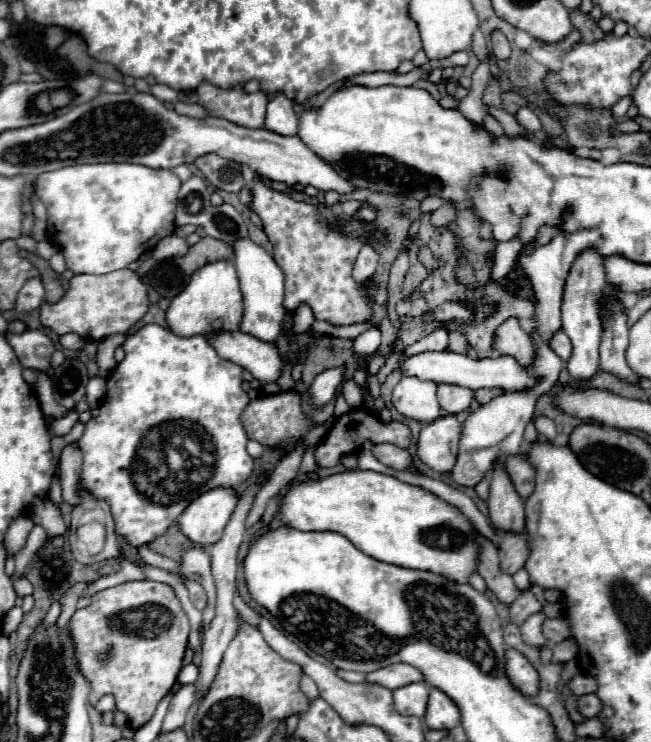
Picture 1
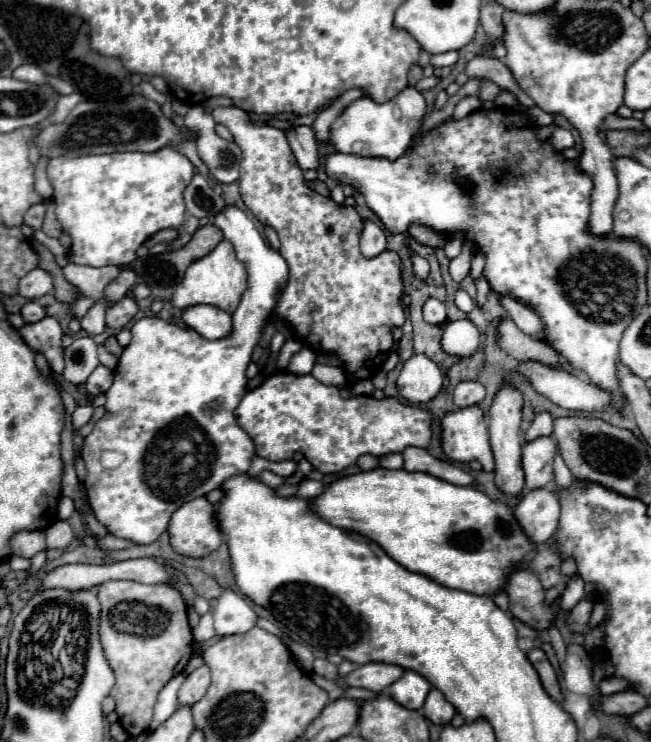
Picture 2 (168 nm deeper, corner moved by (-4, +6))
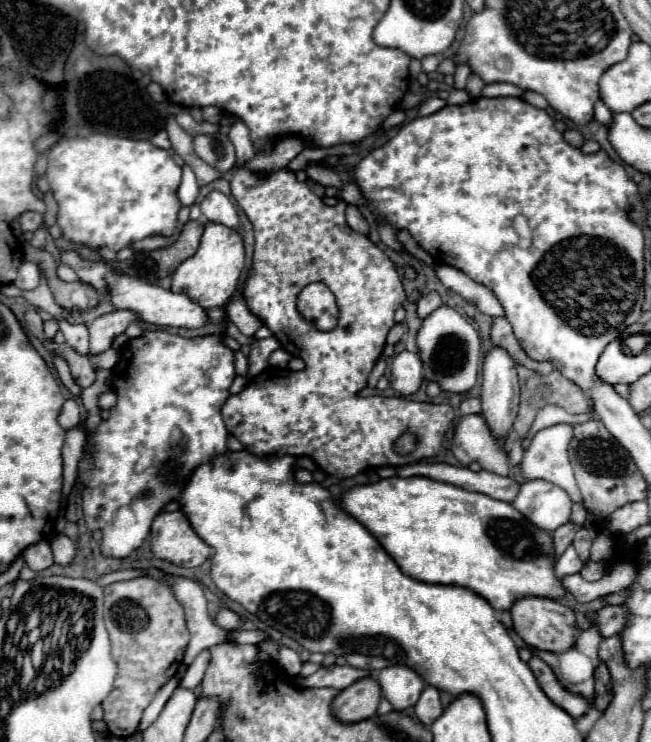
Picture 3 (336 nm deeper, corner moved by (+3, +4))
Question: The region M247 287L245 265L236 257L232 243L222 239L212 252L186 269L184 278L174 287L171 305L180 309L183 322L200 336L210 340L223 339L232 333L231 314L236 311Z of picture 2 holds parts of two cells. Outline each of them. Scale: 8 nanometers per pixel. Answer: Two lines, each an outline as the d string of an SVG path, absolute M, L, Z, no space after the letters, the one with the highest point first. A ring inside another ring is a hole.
M222 239L212 252L197 259L186 269L184 278L174 287L171 305L180 311L194 305L213 305L232 314L240 304L247 287L245 265L236 257L232 243Z
M194 305L181 311L183 322L205 339L216 340L232 333L231 314L213 305Z

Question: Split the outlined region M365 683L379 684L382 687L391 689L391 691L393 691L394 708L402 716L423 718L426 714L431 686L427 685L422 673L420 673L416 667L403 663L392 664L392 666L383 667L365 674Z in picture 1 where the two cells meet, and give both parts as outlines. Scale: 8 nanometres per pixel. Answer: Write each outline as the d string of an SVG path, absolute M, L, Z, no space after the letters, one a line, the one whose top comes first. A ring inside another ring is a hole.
M403 663L392 664L392 666L365 674L365 683L379 684L393 692L399 687L420 681L425 682L422 673L416 667Z
M420 681L399 687L393 692L394 708L402 716L423 718L429 699L431 686Z

